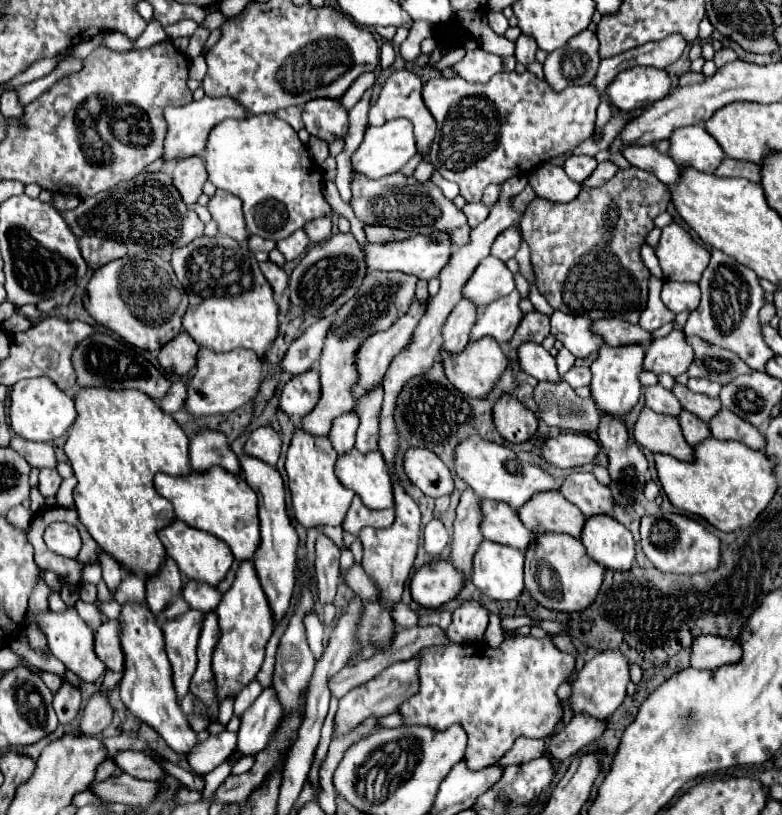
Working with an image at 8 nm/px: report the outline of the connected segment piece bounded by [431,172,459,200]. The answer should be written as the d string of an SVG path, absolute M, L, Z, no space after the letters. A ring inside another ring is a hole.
M435 172L433 176L431 176L431 180L443 190L443 194L449 198L449 200L453 200L457 194L459 194L459 186L455 184L455 182L449 182L449 180L445 180L445 178L441 178L439 176L439 172Z

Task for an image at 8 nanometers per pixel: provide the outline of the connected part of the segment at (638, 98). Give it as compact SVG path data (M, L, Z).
M635 66L621 72L607 86L607 100L615 108L629 112L647 104L653 104L667 96L671 90L671 80L665 70Z

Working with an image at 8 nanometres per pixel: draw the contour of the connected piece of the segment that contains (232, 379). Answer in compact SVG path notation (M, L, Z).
M203 348L197 356L197 372L189 380L189 390L187 390L187 410L193 412L195 416L201 414L227 414L249 400L253 400L259 392L259 384L263 382L263 364L265 358L259 360L255 352L251 350L231 350L231 352L213 352L209 348Z

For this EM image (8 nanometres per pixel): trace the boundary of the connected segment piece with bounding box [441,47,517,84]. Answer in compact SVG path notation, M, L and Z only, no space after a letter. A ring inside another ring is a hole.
M478 47L467 52L461 62L445 68L441 74L445 78L461 76L467 82L483 84L499 72L513 72L515 64L517 64L515 56L503 58L503 56L497 56L497 54L489 54L489 52L485 52L485 50Z

